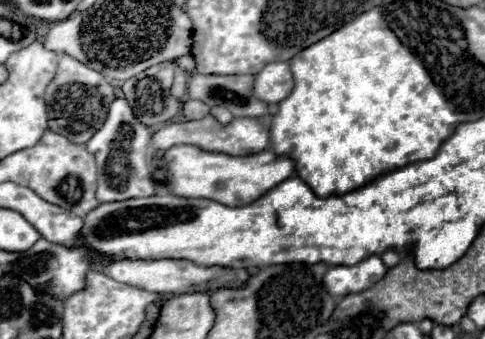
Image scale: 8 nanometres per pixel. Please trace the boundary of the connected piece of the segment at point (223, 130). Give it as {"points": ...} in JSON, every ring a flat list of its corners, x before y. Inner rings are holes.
{"points":[[206,115,204,119,198,121,184,121,184,123,170,123,162,129,158,129,152,135,152,143,154,143,154,157,156,159,164,159,164,153,172,147,172,145,196,145,204,151,210,153,226,153,226,155,250,155,250,153,260,153,268,147,268,131,260,125,258,119,234,119,230,125,220,125,212,115]]}

